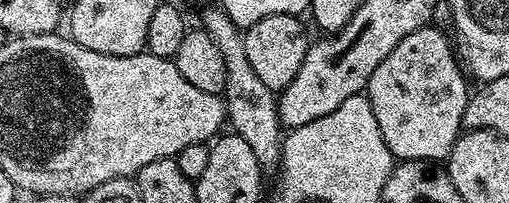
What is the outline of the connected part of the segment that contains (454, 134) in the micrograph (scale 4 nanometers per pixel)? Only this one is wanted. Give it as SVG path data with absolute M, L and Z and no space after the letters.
M431 28L405 35L405 39L377 63L377 71L373 71L365 90L377 127L381 127L381 139L385 139L385 147L389 147L400 162L446 162L463 129L468 78L457 60L452 38Z

